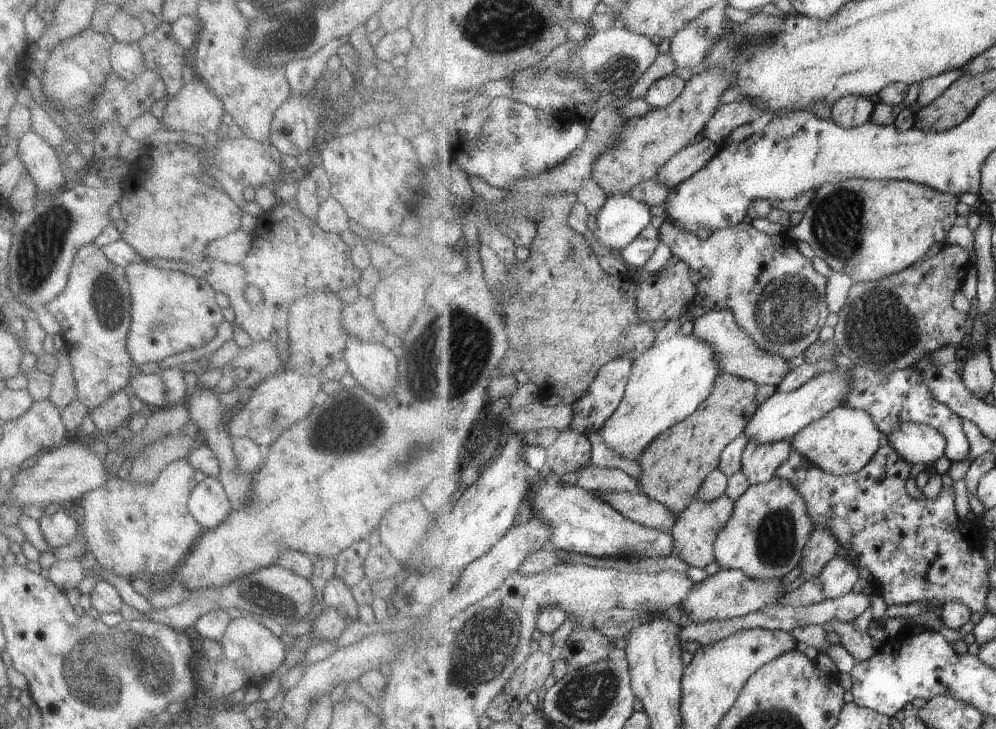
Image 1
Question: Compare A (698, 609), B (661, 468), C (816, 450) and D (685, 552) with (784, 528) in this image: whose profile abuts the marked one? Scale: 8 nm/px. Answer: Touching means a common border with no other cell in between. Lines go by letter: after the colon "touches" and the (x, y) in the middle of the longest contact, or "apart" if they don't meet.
A: touches (748, 574)
B: apart
C: apart
D: touches (720, 531)

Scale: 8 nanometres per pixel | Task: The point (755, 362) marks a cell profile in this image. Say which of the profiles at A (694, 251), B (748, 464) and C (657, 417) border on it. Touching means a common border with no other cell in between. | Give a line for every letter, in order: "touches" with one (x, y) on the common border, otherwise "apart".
A: touches (745, 330)
B: apart
C: touches (711, 348)

